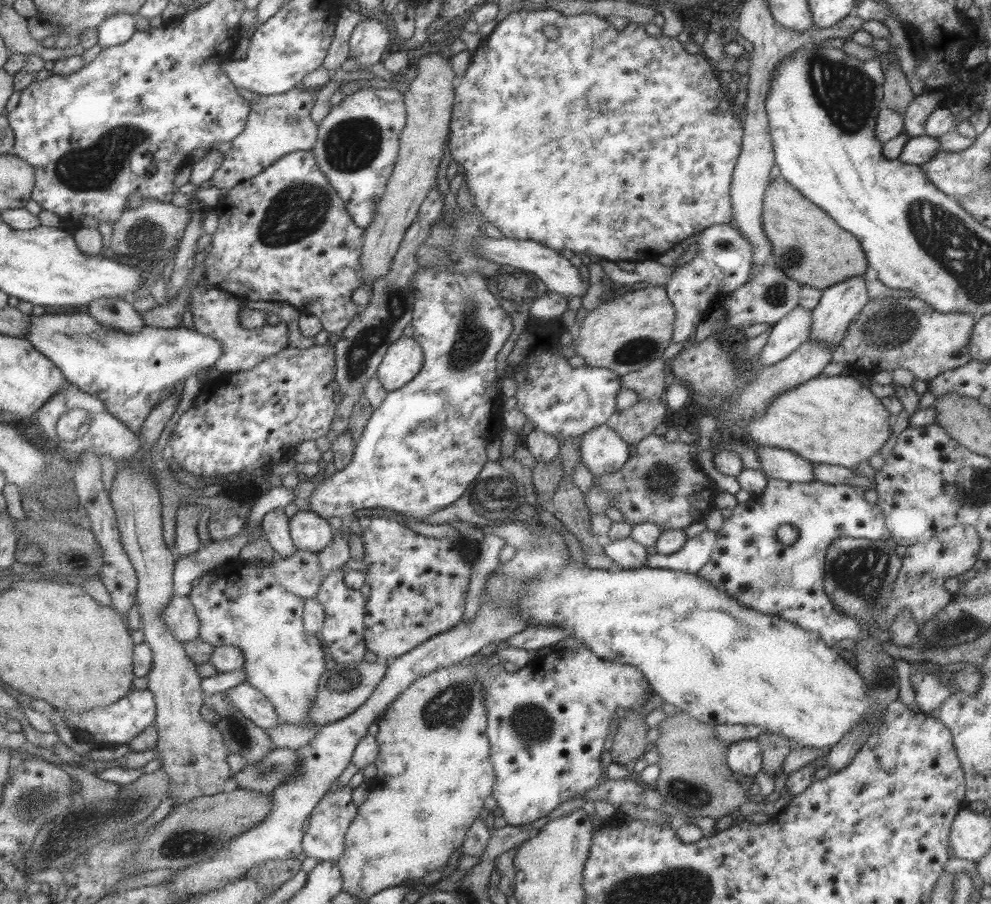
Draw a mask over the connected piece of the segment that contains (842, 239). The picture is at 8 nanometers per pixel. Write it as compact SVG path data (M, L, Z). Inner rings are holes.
M776 178L768 182L762 200L761 226L762 233L767 237L772 250L773 264L800 284L823 290L852 276L863 275L867 270L867 259L857 238L839 228L837 223L822 211L822 208L815 206L783 179Z

